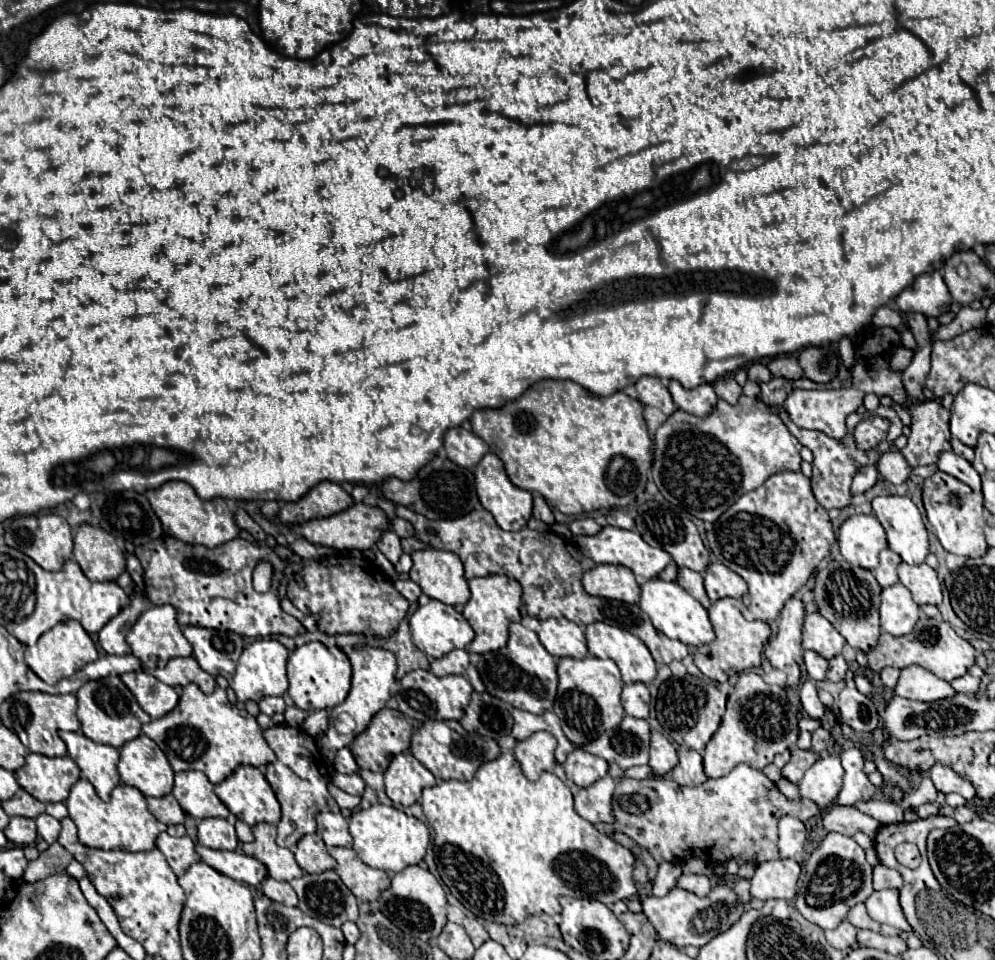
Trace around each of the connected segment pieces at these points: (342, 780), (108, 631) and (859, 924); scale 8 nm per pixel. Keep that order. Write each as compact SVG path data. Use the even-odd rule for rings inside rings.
M332 772L332 784L342 788L344 792L352 796L362 796L364 794L364 780L360 774L340 774Z
M132 594L132 602L128 608L120 610L100 632L98 632L98 642L106 650L106 654L116 654L116 656L126 656L130 652L130 646L126 644L126 634L134 626L136 618L146 610L148 606L138 594Z
M856 904L856 906L848 912L846 920L848 920L850 924L854 924L856 928L868 928L868 930L874 930L874 932L878 932L878 934L888 934L888 936L892 936L892 934L898 932L898 930L894 930L894 928L890 928L890 926L884 926L884 924L872 920L872 918L868 916L864 904Z

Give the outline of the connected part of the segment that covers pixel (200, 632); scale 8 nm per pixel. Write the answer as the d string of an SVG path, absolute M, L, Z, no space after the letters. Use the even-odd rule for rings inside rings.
M188 626L186 640L194 648L194 658L200 668L212 676L232 678L236 662L244 650L244 640L234 632L218 632L202 626Z

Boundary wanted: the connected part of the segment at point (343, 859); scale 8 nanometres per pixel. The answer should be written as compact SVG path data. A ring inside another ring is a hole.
M330 848L330 854L338 862L338 876L358 900L374 902L384 890L388 890L388 874L364 864L352 848Z

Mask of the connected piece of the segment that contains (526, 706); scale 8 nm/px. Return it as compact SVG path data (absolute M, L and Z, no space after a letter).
M520 622L510 624L510 638L506 646L502 646L496 652L482 654L476 668L486 690L492 696L500 698L502 702L508 702L510 706L532 712L532 714L544 714L544 710L552 710L556 688L558 688L554 656L546 652L536 632L524 628Z

